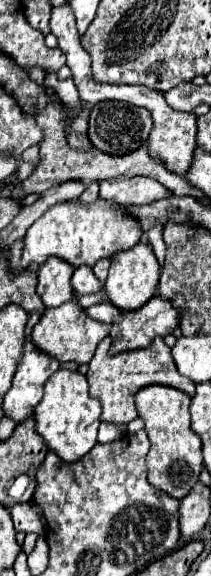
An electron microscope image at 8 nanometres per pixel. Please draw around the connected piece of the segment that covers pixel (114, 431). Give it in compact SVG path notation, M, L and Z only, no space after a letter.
M102 423L100 425L100 431L98 431L98 441L100 443L110 443L110 441L118 441L122 439L126 433L126 427L124 425L112 425L112 423Z

